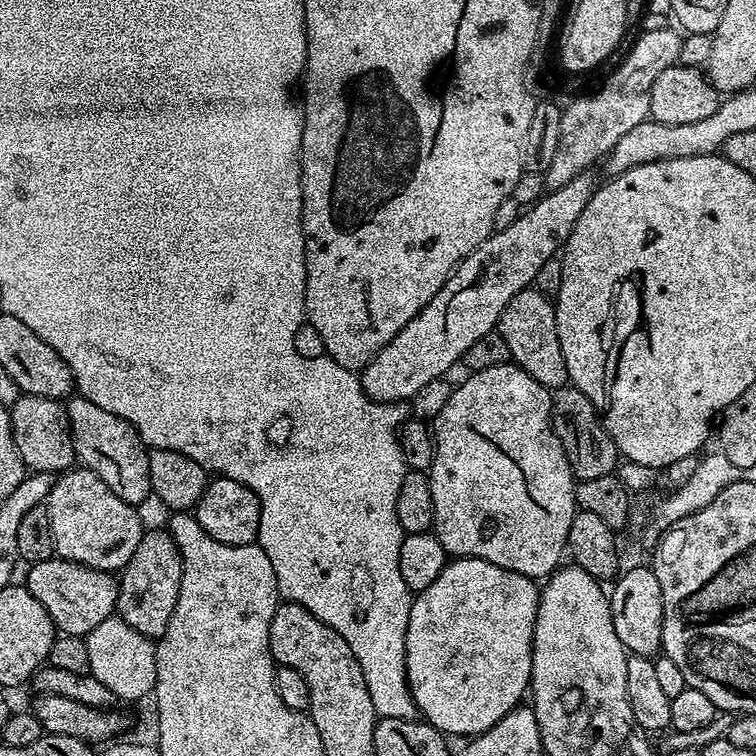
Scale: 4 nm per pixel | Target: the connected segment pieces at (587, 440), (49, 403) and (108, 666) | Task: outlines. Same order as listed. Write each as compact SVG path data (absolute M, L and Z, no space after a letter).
M571 386L555 389L552 398L552 429L558 442L562 442L562 450L577 481L602 478L617 471L618 453L614 438L610 438L610 434L604 429L600 413L592 405L590 398L582 394L582 390Z
M21 394L10 405L10 415L14 446L18 446L18 454L29 473L63 474L77 463L78 457L72 441L68 410L61 401Z
M113 614L106 618L106 622L102 622L102 626L94 626L86 639L90 650L90 674L121 701L140 700L155 689L155 643L149 637L138 634L138 630L120 619L119 615Z

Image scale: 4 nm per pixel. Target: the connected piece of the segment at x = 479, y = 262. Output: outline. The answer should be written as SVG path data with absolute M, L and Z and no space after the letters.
M591 171L578 174L578 178L566 182L566 186L541 196L535 204L525 207L521 211L524 213L517 220L510 221L505 228L497 227L486 238L486 242L479 244L462 260L453 270L451 278L444 283L442 290L438 290L438 294L434 294L434 298L426 302L424 309L410 322L406 322L406 326L402 326L402 330L398 330L398 334L394 334L388 345L359 373L364 393L370 399L380 400L383 404L408 402L414 394L418 394L418 390L422 390L422 386L447 377L447 372L463 361L466 350L470 350L470 346L474 346L478 338L490 334L499 325L502 310L506 310L506 302L510 302L514 294L535 281L538 270L542 270L542 262L553 259L561 251L564 241L574 230L574 222L582 214L582 210L586 210L586 202L590 202L597 190L598 180L592 175Z

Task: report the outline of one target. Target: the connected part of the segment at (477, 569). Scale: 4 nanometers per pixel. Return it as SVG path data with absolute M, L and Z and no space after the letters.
M461 556L449 559L448 563L444 565L442 574L438 574L438 578L434 578L434 582L430 582L430 586L426 586L426 590L415 593L410 610L410 622L406 630L406 678L408 679L408 689L412 692L412 701L416 703L417 713L439 732L444 733L445 737L471 738L490 730L506 713L517 707L523 701L520 700L523 696L525 699L532 682L532 639L534 638L539 601L540 588L537 581L531 580L529 576L502 570L502 566L494 566L482 558Z

